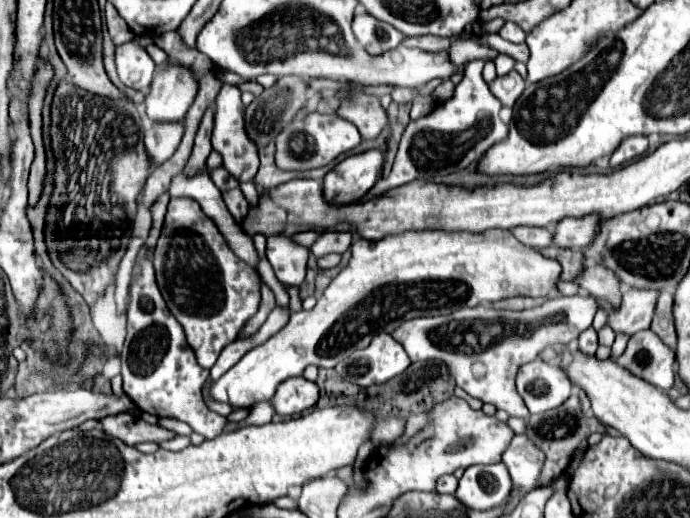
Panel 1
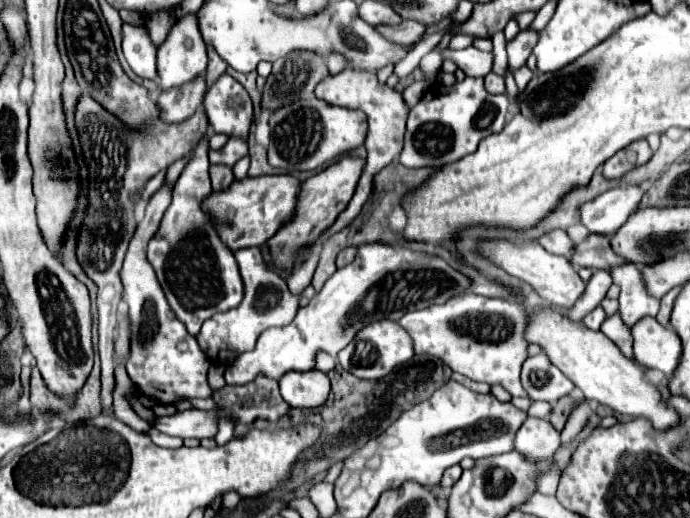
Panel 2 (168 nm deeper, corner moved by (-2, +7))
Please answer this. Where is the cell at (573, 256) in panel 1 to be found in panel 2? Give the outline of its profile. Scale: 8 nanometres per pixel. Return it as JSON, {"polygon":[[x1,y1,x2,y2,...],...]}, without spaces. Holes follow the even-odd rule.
{"polygon":[[590,234,584,242,574,244,570,262,576,268,592,268,592,270,602,268,604,270,604,268,612,268,616,264,624,264,626,260,620,260,620,256,616,256,612,252,606,236]]}

